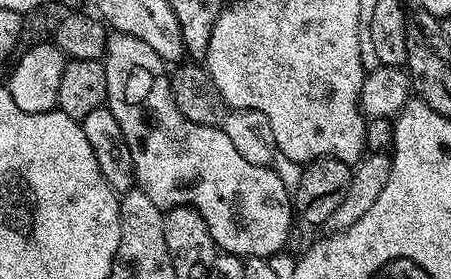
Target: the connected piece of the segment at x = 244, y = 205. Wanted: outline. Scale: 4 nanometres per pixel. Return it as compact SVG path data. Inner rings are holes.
M114 33L105 43L103 61L105 63L105 71L107 72L107 105L109 111L115 116L115 121L118 122L119 128L123 128L123 136L127 139L127 148L131 148L131 160L135 160L136 189L144 192L151 200L151 204L158 206L162 212L176 206L194 206L199 212L199 216L203 216L203 220L207 220L207 228L215 240L218 251L226 254L235 254L242 260L251 257L261 257L269 260L273 258L272 254L279 253L284 248L285 241L289 238L289 233L293 230L295 211L293 209L291 193L283 186L276 172L269 166L256 166L255 164L250 164L247 160L243 160L243 156L239 156L235 144L231 144L231 140L227 140L224 129L216 126L195 124L191 120L187 120L187 116L183 116L183 112L179 112L179 108L175 108L175 100L171 96L171 88L169 87L170 75L167 73L166 62L148 44L143 44L143 40L135 40L135 36Z

